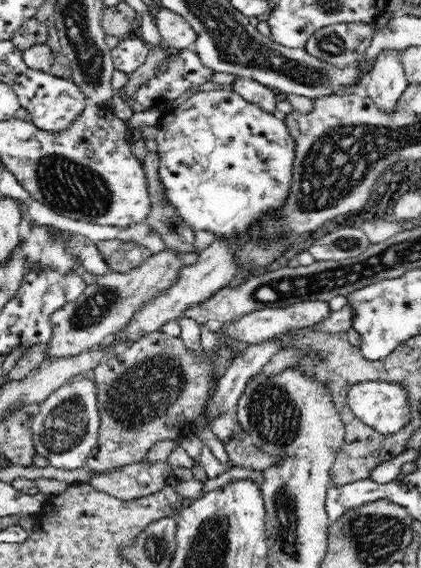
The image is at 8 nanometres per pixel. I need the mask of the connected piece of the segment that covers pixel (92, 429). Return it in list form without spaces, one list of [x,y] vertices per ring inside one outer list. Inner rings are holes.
[[[88,373],[64,383],[39,405],[39,412],[32,420],[33,445],[36,453],[51,463],[49,466],[61,470],[84,468],[100,432],[100,406],[96,396],[95,379]]]

